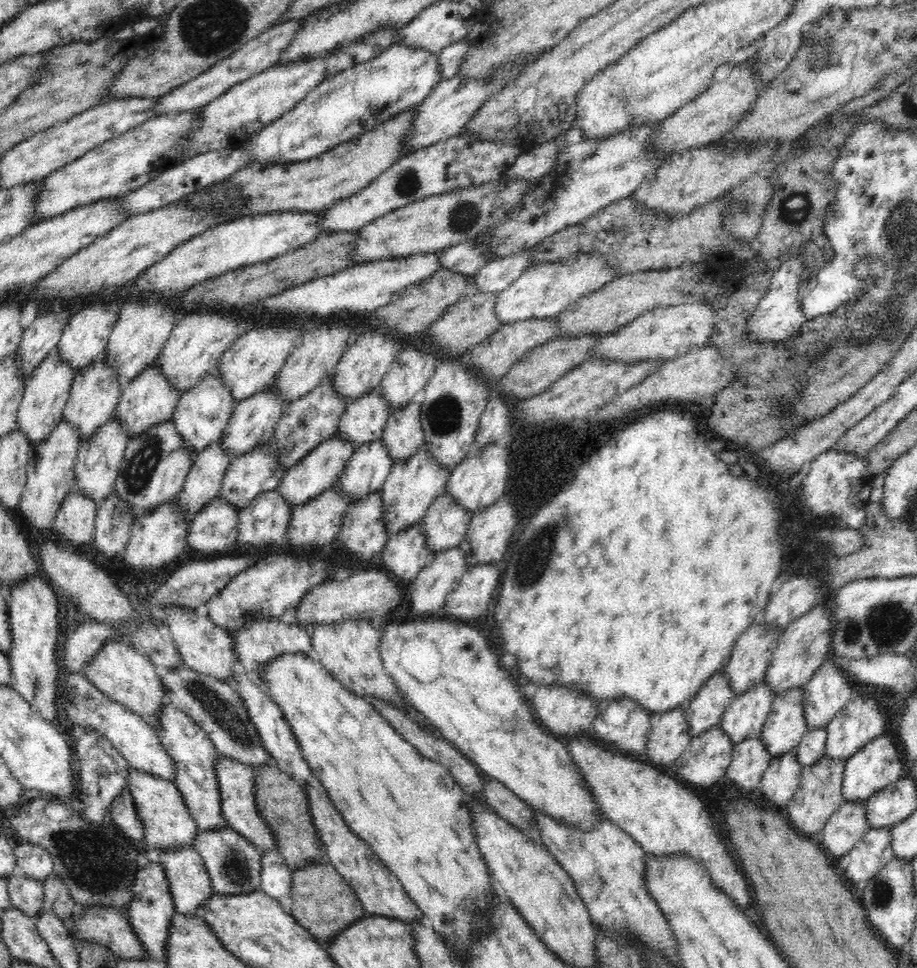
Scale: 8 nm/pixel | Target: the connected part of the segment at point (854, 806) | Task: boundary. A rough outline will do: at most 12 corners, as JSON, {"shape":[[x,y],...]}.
{"shape":[[865,802],[845,804],[817,840],[832,858],[846,855],[870,828]]}

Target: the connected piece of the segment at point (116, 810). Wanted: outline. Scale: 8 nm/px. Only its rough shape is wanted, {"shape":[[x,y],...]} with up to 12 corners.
{"shape":[[131,791],[114,800],[112,824],[143,844],[145,827]]}

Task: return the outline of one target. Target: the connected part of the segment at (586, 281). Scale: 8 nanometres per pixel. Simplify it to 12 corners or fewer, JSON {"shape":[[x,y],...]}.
{"shape":[[578,254],[528,267],[496,300],[506,325],[555,318],[617,276]]}

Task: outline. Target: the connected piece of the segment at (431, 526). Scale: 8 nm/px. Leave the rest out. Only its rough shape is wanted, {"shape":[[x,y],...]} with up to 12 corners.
{"shape":[[447,494],[422,518],[432,555],[460,546],[471,513]]}

